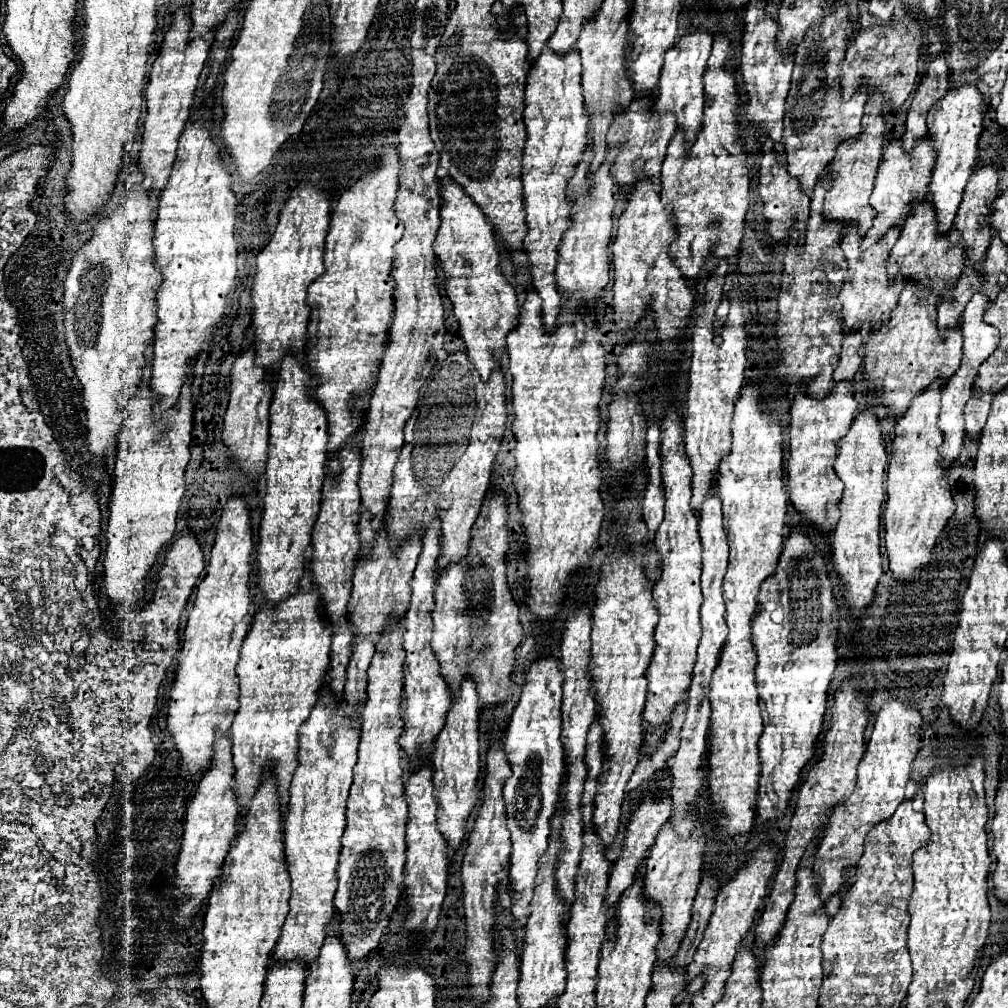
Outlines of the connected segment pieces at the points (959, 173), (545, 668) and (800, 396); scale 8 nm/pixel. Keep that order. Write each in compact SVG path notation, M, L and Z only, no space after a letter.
M965 83L959 89L951 87L941 99L941 103L935 105L935 109L929 111L927 115L929 139L937 153L937 161L935 161L931 183L929 183L929 201L935 209L937 231L943 235L947 235L949 229L953 227L953 219L963 197L963 189L967 185L967 179L977 159L977 139L981 135L983 109L985 109L983 95L979 93L977 85Z
M543 657L535 661L527 673L527 681L523 685L521 701L517 709L513 711L509 729L505 733L503 747L507 749L509 765L511 765L511 777L505 781L503 787L503 799L505 799L505 813L507 813L507 829L511 831L511 867L509 867L509 881L515 893L519 893L517 901L511 907L511 915L525 923L529 917L529 903L533 899L533 891L537 885L537 871L543 851L547 851L549 835L551 835L551 815L555 813L555 803L559 801L559 783L563 779L563 743L561 743L561 685L563 685L563 673L559 669L559 661L553 657Z
M841 381L833 383L833 389L829 397L823 401L807 397L805 389L803 393L797 393L793 403L791 403L791 423L789 423L789 457L787 457L787 491L789 491L789 501L803 515L801 523L803 525L813 525L819 535L827 535L835 529L835 523L839 521L839 499L843 497L843 483L837 479L833 471L835 463L835 443L847 433L847 427L851 427L851 419L857 415L857 399L853 395L853 383Z

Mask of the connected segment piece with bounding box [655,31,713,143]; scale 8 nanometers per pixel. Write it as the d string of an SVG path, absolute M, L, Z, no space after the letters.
M691 31L681 41L667 51L665 65L659 81L659 95L655 101L657 113L675 113L677 127L683 127L687 131L687 143L695 139L695 131L699 131L699 123L703 119L703 73L707 69L707 59L711 53L713 37L705 31Z

